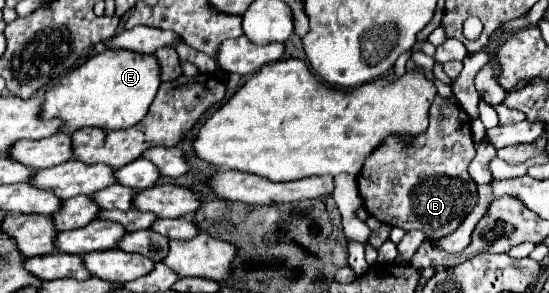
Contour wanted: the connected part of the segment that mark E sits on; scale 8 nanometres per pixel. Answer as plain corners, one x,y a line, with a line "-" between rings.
103,50
45,90
41,118
59,118
63,122
61,132
65,134
73,134
81,128
101,128
105,132
131,128
143,120
159,84
161,80
155,56
141,56
125,50

